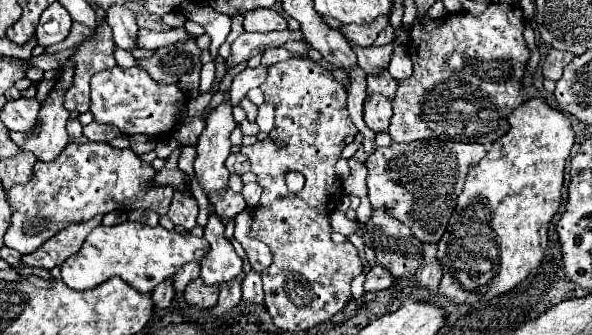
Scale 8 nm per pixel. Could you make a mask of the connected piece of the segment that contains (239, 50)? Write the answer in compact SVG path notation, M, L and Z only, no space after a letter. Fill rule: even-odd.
M300 29L292 31L274 31L274 33L242 33L234 43L232 43L232 53L226 59L226 69L232 69L240 63L246 63L250 57L264 53L266 49L272 47L282 47L288 41L302 41L304 33Z

